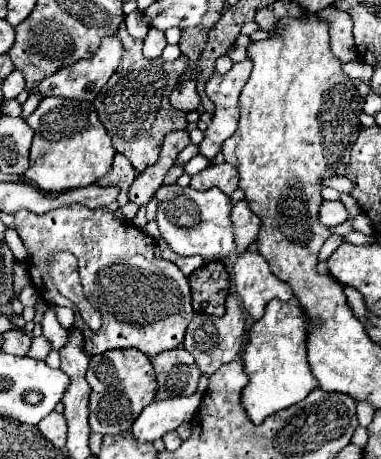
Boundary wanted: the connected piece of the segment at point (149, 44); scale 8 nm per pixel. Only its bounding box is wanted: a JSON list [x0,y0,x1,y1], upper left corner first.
[144,29,166,59]

